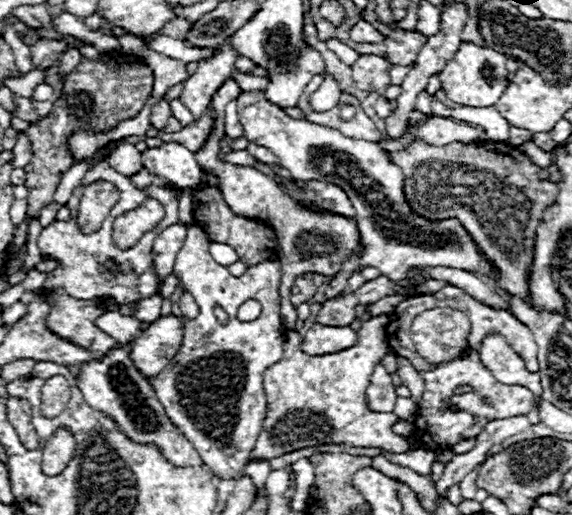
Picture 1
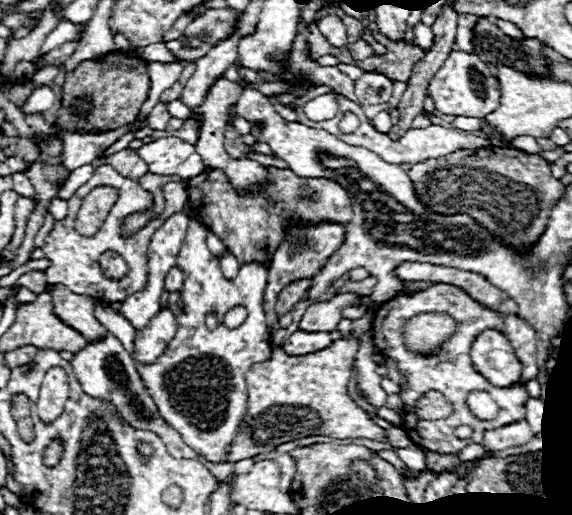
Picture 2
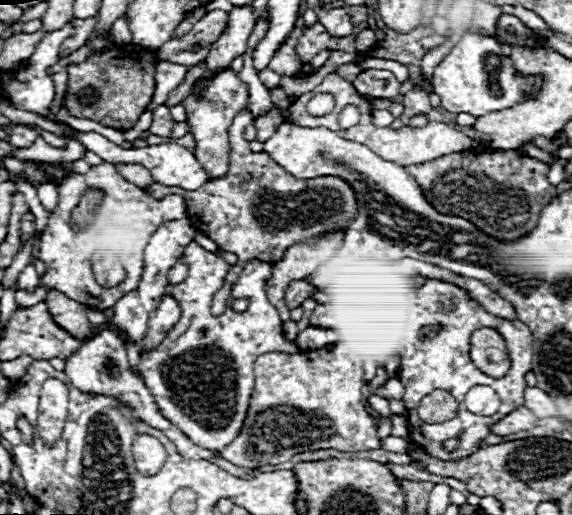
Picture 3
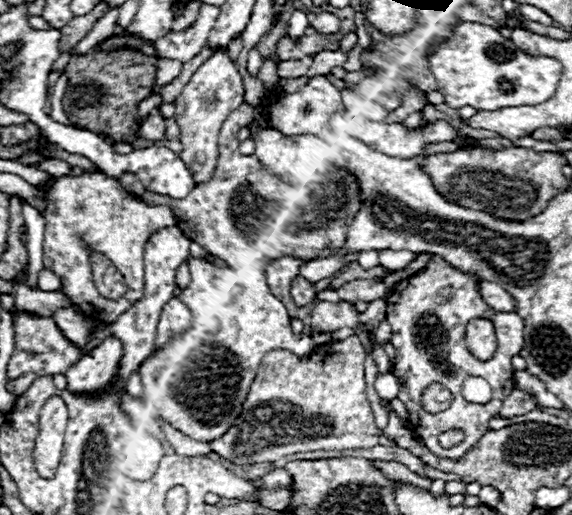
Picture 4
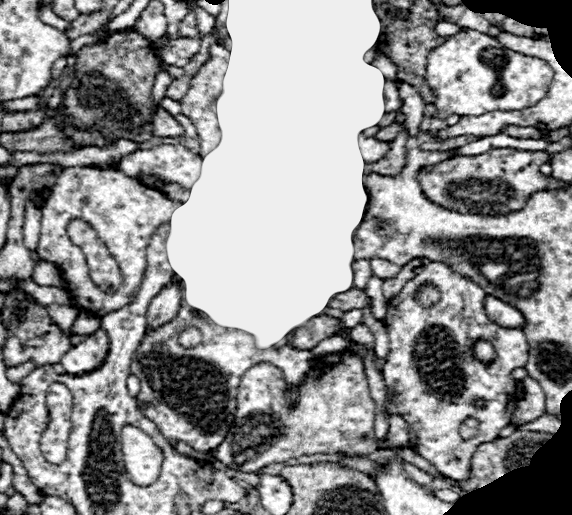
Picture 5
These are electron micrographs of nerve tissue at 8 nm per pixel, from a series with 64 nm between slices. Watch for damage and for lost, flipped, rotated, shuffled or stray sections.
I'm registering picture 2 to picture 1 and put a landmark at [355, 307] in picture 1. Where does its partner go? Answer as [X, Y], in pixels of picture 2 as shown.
[340, 310]

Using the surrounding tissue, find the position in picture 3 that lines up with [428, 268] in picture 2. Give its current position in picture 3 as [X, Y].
[431, 268]

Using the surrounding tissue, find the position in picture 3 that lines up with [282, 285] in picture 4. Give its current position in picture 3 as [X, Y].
[275, 291]

